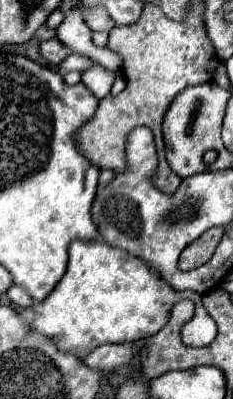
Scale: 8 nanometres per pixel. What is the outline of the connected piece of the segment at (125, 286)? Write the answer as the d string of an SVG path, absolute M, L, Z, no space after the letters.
M72 241L70 245L70 261L68 261L68 271L56 285L56 289L40 303L32 305L34 319L30 321L32 333L46 335L56 343L56 347L62 353L70 353L78 359L86 359L98 345L106 343L134 343L146 337L156 335L170 317L170 309L174 303L182 299L192 299L196 303L196 313L190 323L182 327L182 341L190 347L206 347L214 341L216 337L216 323L212 317L206 313L202 305L202 295L196 291L176 291L172 289L156 269L152 269L146 261L130 255L128 251L122 249L112 249L104 241Z

